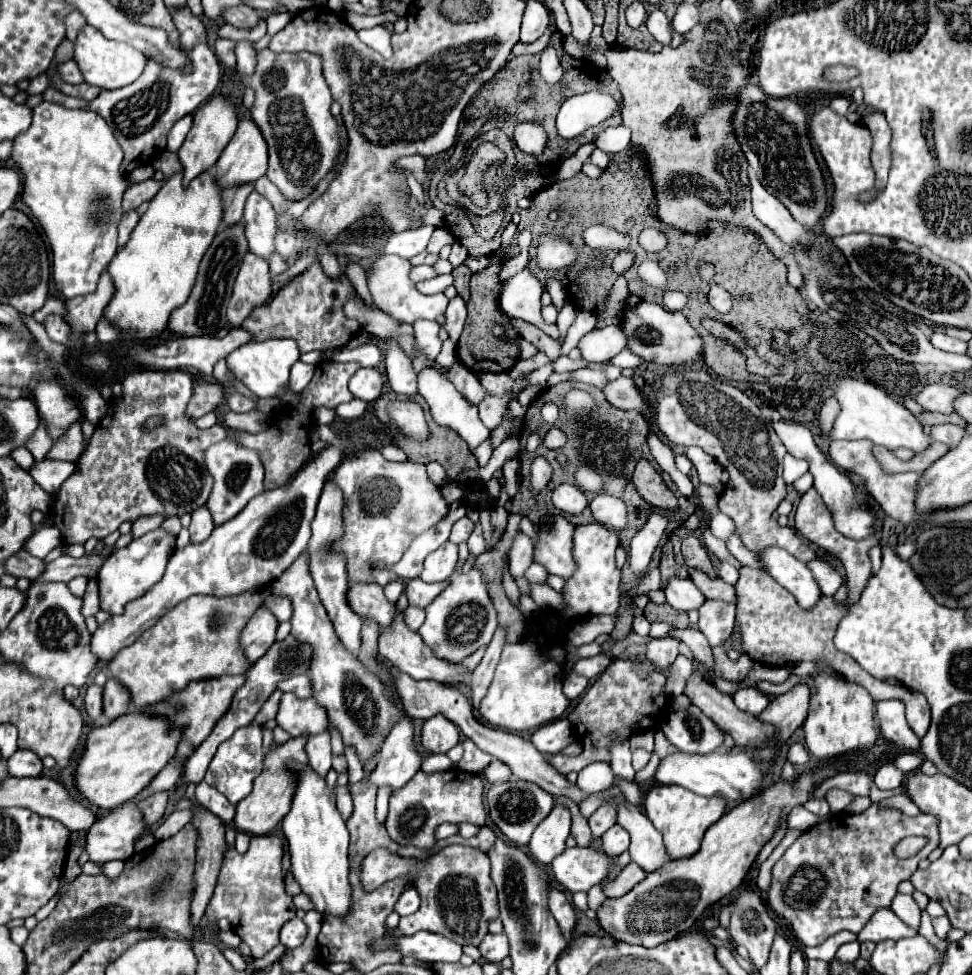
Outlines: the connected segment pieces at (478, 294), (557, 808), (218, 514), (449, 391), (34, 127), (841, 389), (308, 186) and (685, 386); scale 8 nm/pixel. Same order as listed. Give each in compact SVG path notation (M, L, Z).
M497 252L497 254L493 254L491 264L485 270L475 272L471 276L471 300L467 302L469 316L467 316L463 334L457 342L457 356L471 372L475 370L475 374L481 374L481 372L507 372L507 370L513 368L513 364L519 358L519 346L517 346L517 342L513 342L513 336L519 338L519 332L513 326L509 330L509 340L507 342L497 340L491 332L495 322L503 324L505 320L511 320L511 316L507 316L507 314L501 316L497 312L497 302L499 302L499 292L501 292L501 280L499 280L501 266L503 266L503 254Z
M555 802L549 816L537 826L531 836L529 852L535 862L541 866L549 866L555 856L565 850L565 840L569 838L571 828L571 812L565 804Z
M229 430L225 440L209 446L203 454L205 458L205 468L207 472L213 476L213 490L209 496L209 510L213 514L213 522L215 526L225 524L229 518L237 516L251 498L255 498L257 494L263 492L263 478L265 478L265 468L263 462L259 458L257 450L245 448L243 444L239 444L233 436L235 432Z
M425 368L418 373L417 390L419 394L427 400L429 408L431 408L431 416L439 426L447 426L453 428L467 444L469 448L477 448L487 436L489 436L489 428L483 426L483 422L479 420L479 410L475 404L471 404L445 376L441 376L435 368Z
M43 102L33 108L31 126L17 134L13 140L11 162L23 176L21 200L29 206L31 214L39 220L45 236L49 238L53 250L53 280L57 290L65 298L83 296L97 288L101 272L107 268L117 252L117 224L121 220L121 198L129 184L119 172L123 160L121 146L117 144L113 132L97 112L69 110L53 102Z
M833 378L829 380L829 384L833 386L833 396L841 404L841 412L835 418L829 440L869 440L873 444L885 446L887 450L909 448L915 454L929 448L931 436L925 436L919 420L879 386L853 378Z
M269 48L257 54L257 70L249 78L241 78L245 86L251 86L255 90L255 104L251 108L251 120L261 128L261 134L267 142L269 150L269 168L267 176L269 180L281 190L281 194L289 202L297 202L313 192L317 182L327 176L327 172L337 164L339 156L339 128L335 118L329 112L331 106L331 92L325 84L325 78L321 74L321 58L313 56L309 52L299 54L275 54Z
M667 372L655 380L655 404L653 420L659 432L679 446L699 446L711 454L725 470L729 470L729 482L719 496L719 510L735 522L735 530L741 542L761 552L769 546L779 546L791 552L801 562L815 560L815 552L801 536L789 528L779 526L771 514L785 498L787 488L783 482L783 456L787 454L783 442L773 430L771 418L733 384L711 376L709 372Z

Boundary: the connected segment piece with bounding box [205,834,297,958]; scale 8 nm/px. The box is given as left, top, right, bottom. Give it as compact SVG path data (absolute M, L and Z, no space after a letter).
M273 834L251 838L251 848L245 854L239 854L235 848L227 848L215 894L205 912L209 920L229 918L233 932L251 948L253 958L263 958L279 944L281 926L295 918L297 912L293 898L285 892L281 858L283 842Z

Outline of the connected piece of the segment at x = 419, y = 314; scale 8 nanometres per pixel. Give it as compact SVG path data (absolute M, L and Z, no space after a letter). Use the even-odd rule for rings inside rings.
M383 254L383 256L375 258L375 262L371 264L371 270L369 270L369 276L367 276L367 286L369 286L369 292L373 296L373 304L381 312L395 318L399 324L413 324L419 318L435 320L439 314L445 312L447 298L445 298L445 294L437 294L437 296L421 294L415 288L415 284L407 278L409 268L411 268L409 260L405 260L401 256Z

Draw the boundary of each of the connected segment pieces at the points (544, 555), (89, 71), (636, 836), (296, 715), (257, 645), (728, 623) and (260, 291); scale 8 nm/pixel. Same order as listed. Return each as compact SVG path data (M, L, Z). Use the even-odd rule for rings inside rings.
M557 516L555 522L539 524L535 526L535 530L539 534L535 562L543 564L549 574L557 574L563 580L569 580L577 568L573 560L575 528L563 516Z
M85 26L79 36L77 36L77 44L75 44L75 60L85 76L85 82L99 86L99 88L107 88L107 90L115 90L115 88L123 88L131 82L135 82L145 66L147 66L147 58L141 56L141 52L137 52L135 48L131 48L129 44L121 44L115 40L107 40L99 30L95 30L93 26Z
M627 800L621 802L617 806L617 824L631 834L631 860L637 862L645 872L653 872L661 864L669 862L669 856L665 856L665 846L661 844L661 834L653 828L643 808Z
M283 694L277 712L277 724L291 736L309 736L325 732L329 728L329 718L317 700L301 700L295 694Z
M261 606L253 614L253 618L249 620L249 624L241 634L241 648L245 650L245 656L251 662L257 662L275 642L277 626L279 626L279 620L265 606Z
M705 600L699 608L699 630L707 636L709 646L723 646L735 626L735 606L723 600Z
M247 252L239 274L233 284L233 296L227 308L227 320L231 326L241 326L243 320L257 308L269 302L273 296L271 274L265 258Z

